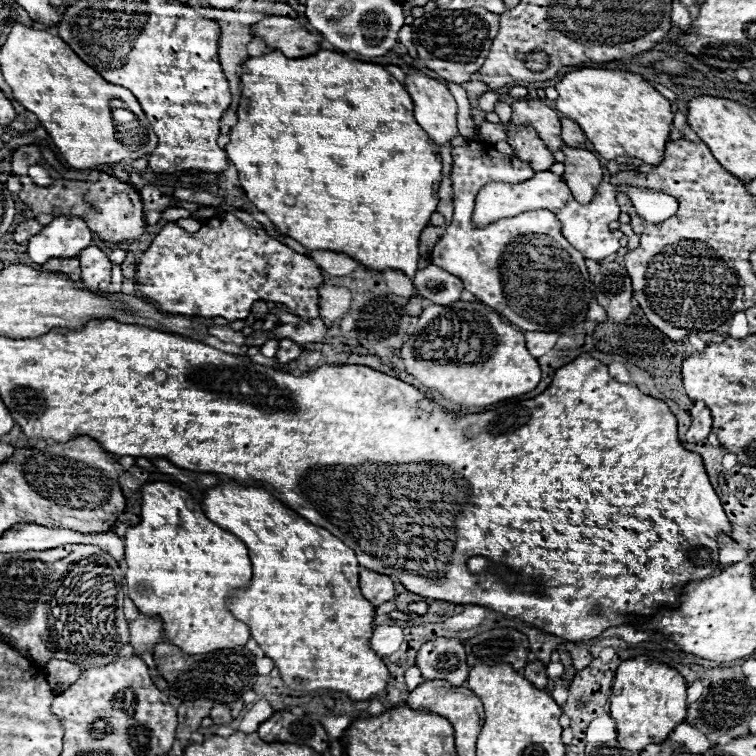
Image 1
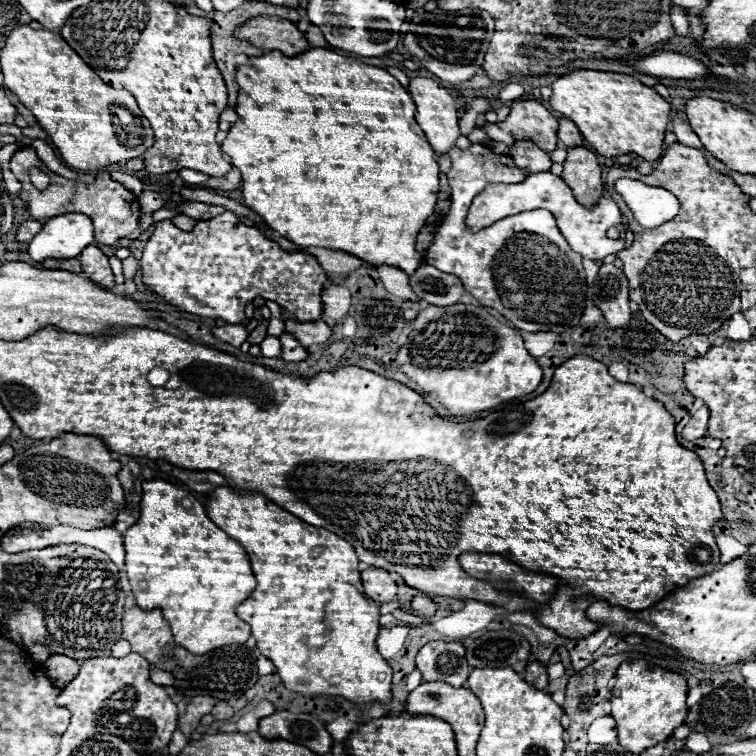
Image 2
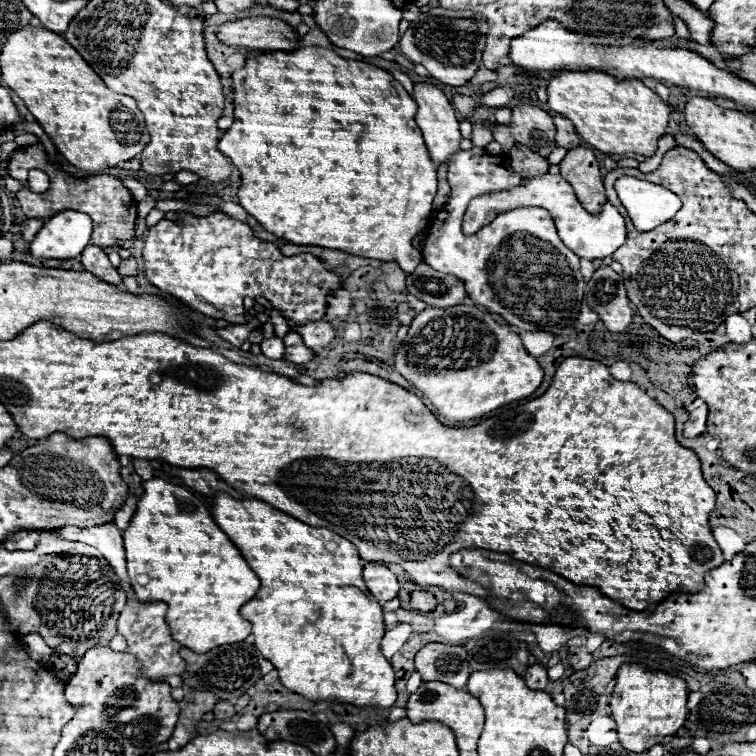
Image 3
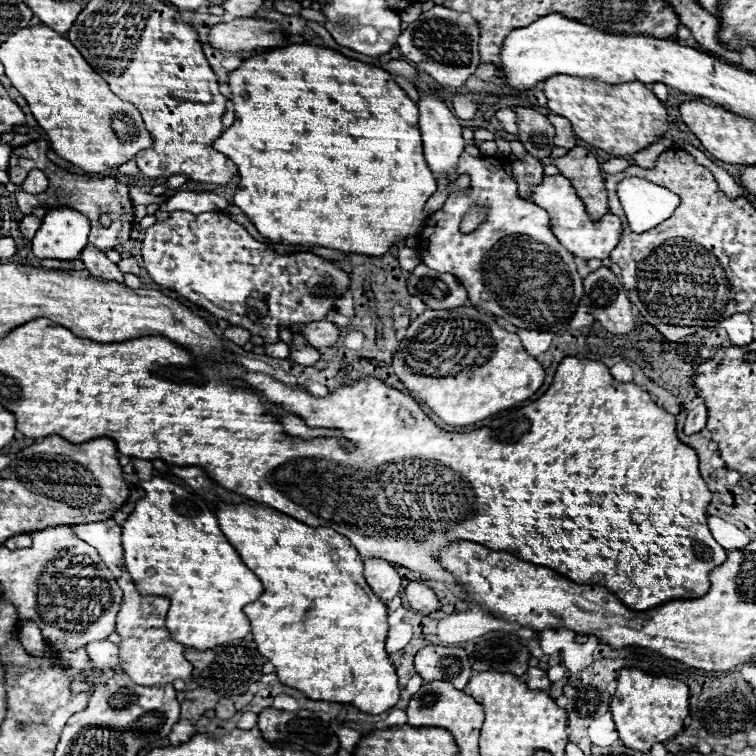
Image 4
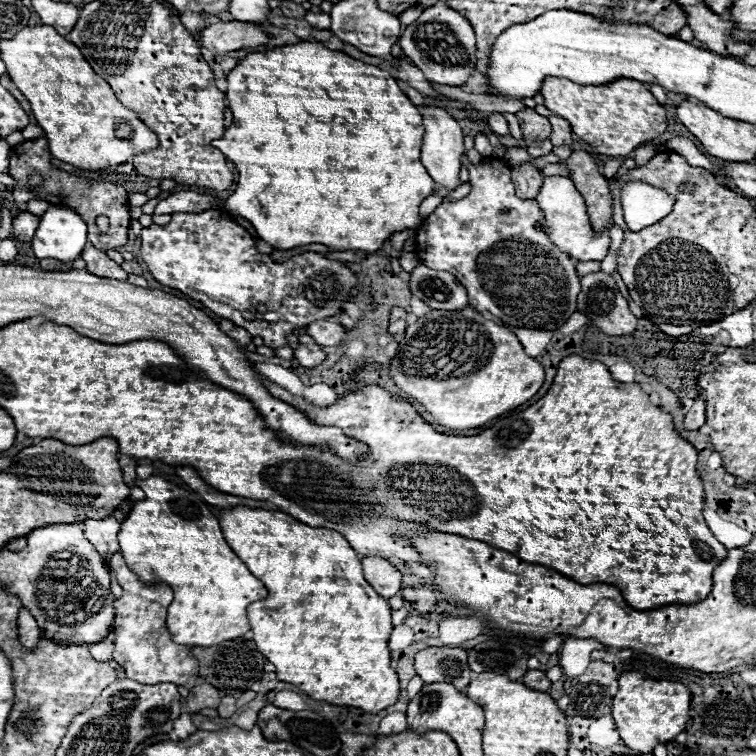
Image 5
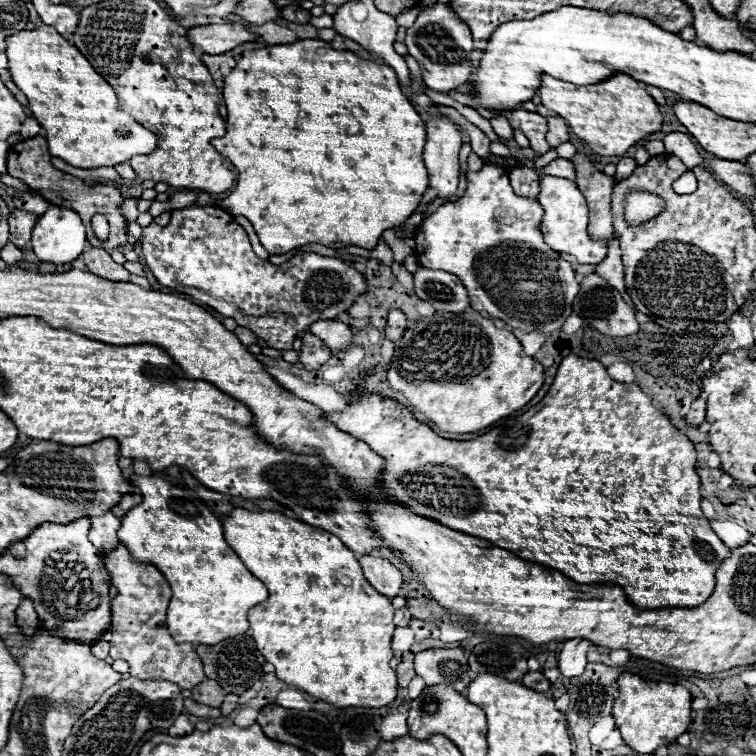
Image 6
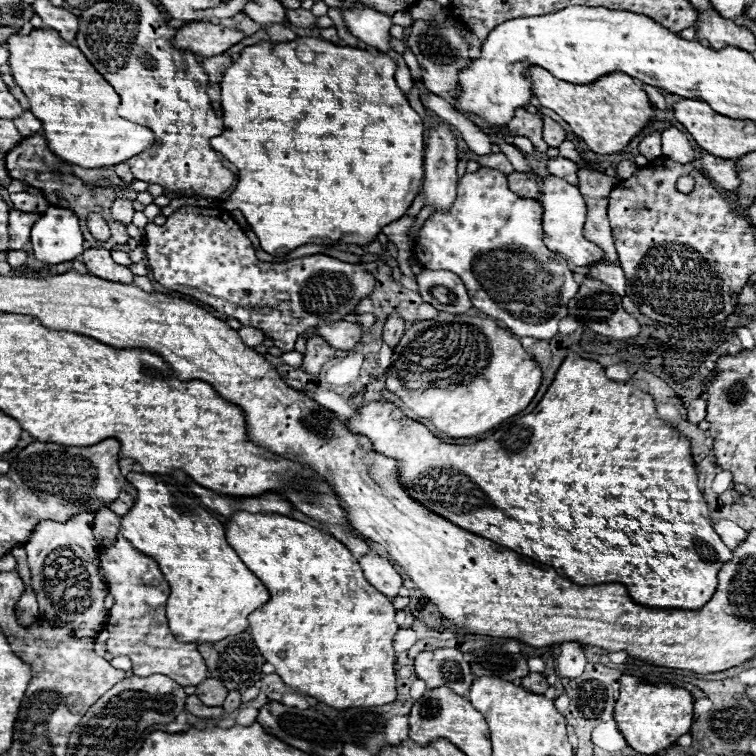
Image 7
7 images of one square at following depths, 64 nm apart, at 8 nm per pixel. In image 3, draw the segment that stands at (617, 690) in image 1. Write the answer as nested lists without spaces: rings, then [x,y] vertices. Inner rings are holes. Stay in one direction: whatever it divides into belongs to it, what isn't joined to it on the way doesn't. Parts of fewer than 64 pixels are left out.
[[[622,664],[610,698],[612,718],[616,720],[620,744],[630,752],[640,754],[654,744],[662,744],[666,736],[674,736],[688,718],[686,698],[688,686],[682,678],[664,672],[648,672],[642,664]]]

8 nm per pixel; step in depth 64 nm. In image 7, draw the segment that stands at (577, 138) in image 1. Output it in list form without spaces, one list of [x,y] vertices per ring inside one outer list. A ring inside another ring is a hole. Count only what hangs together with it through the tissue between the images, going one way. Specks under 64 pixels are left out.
[[[544,116],[544,140],[552,148],[558,148],[566,140],[564,128],[556,120],[552,120],[548,116]]]

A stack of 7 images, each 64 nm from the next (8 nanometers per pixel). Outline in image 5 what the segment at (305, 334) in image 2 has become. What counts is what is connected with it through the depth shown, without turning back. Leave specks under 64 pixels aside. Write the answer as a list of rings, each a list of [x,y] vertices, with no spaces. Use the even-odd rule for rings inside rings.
[[[316,320],[306,328],[306,334],[320,346],[338,346],[348,338],[348,332],[334,320]]]

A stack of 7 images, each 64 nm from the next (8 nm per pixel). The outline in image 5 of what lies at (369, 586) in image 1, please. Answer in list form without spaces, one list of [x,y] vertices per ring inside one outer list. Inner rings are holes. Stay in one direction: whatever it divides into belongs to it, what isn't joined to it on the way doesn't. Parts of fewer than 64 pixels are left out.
[[[366,556],[362,558],[362,566],[364,566],[364,576],[368,584],[382,598],[392,598],[400,592],[402,574],[388,560],[378,558],[378,556]]]

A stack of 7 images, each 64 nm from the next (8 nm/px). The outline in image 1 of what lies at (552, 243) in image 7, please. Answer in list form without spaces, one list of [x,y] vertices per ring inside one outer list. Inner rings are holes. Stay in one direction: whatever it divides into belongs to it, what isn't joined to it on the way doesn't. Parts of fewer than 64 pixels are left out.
[[[536,172],[534,178],[522,182],[522,184],[486,184],[478,196],[476,196],[476,208],[474,208],[474,224],[476,226],[486,226],[498,218],[508,218],[508,216],[518,216],[522,212],[528,210],[550,210],[558,216],[558,220],[562,222],[562,234],[566,236],[566,240],[578,250],[582,252],[584,258],[590,260],[604,260],[610,254],[620,250],[620,240],[608,230],[608,224],[612,220],[618,220],[620,216],[620,208],[616,204],[616,188],[608,182],[600,182],[596,198],[590,204],[580,204],[574,200],[574,196],[570,194],[570,188],[566,186],[566,182],[552,174],[552,172]]]

